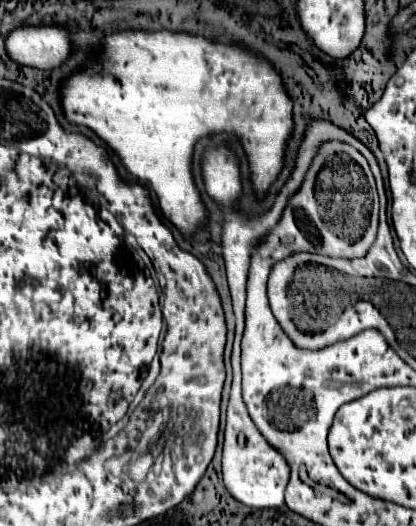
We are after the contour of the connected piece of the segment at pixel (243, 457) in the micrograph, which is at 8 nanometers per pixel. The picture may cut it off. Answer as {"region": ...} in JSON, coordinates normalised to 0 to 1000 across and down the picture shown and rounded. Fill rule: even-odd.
{"region":[[[563,717],[558,724],[558,747],[553,766],[543,781],[543,819],[538,819],[538,857],[534,857],[534,911],[558,937],[567,952],[577,952],[591,964],[678,964],[683,960],[683,930],[692,918],[692,880],[644,846],[630,831],[630,823],[606,804],[591,770],[582,762],[582,740],[577,740],[577,717]]]}

